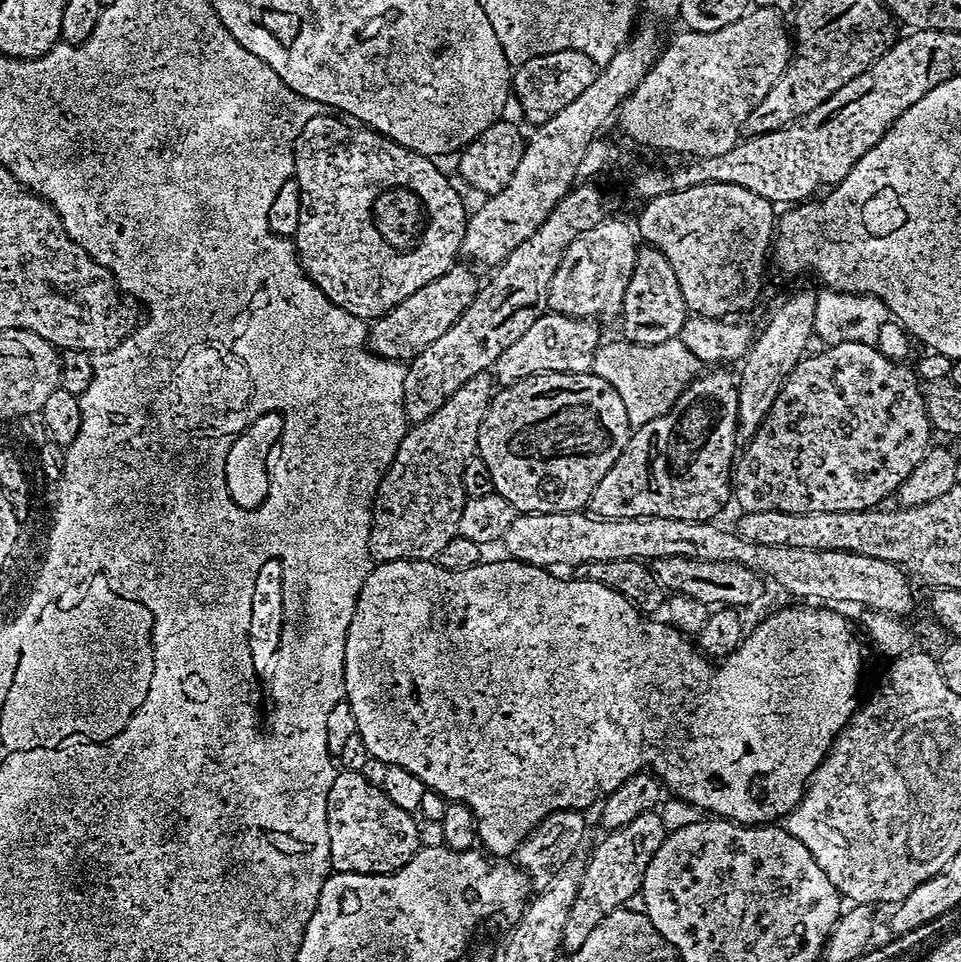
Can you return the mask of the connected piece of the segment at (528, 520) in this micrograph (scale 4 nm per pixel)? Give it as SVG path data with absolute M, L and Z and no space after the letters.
M587 511L578 512L529 512L521 515L506 537L507 555L521 564L532 564L545 570L564 570L594 562L614 562L615 560L643 560L651 562L662 558L694 558L698 562L730 562L741 564L759 572L761 577L773 580L780 588L785 588L800 602L819 602L824 606L844 606L840 604L861 604L872 612L884 612L897 618L907 617L912 608L912 584L909 573L899 564L891 564L882 558L870 558L853 552L834 550L802 550L786 546L762 546L753 540L745 540L735 531L727 532L719 528L719 523L702 520L674 520L652 518L650 520L606 520L595 515L587 516Z

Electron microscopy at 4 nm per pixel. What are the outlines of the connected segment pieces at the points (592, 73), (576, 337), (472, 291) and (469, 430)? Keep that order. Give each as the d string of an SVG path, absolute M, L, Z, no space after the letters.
M580 52L552 53L519 65L512 74L511 91L520 99L520 108L533 122L544 122L576 98L598 77L597 65Z
M545 315L531 334L518 338L506 354L496 363L494 375L508 386L527 382L547 372L590 372L601 351L600 332L593 321L578 316Z
M453 266L440 280L415 292L393 312L375 321L370 332L371 347L386 360L409 362L439 345L459 325L464 311L476 301L478 295L475 274L468 268L460 267Z
M473 390L462 391L454 397L453 400L445 402L443 407L437 412L431 413L428 422L424 422L417 426L409 427L408 432L404 436L403 443L400 444L400 450L396 455L396 461L389 468L387 477L382 485L382 498L377 499L374 505L374 515L372 517L372 559L382 564L393 564L395 560L430 560L435 561L437 556L442 554L447 544L456 538L460 531L460 519L462 518L462 510L466 503L466 477L470 471L468 463L478 456L480 446L480 434L482 425L486 420L486 407L484 408L484 396L480 392L472 392Z

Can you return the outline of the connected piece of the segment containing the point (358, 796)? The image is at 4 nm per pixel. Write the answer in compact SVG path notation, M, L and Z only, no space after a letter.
M341 771L328 795L328 829L332 866L338 872L382 874L401 872L418 855L422 841L417 817L398 810L379 783L371 784L365 773Z

